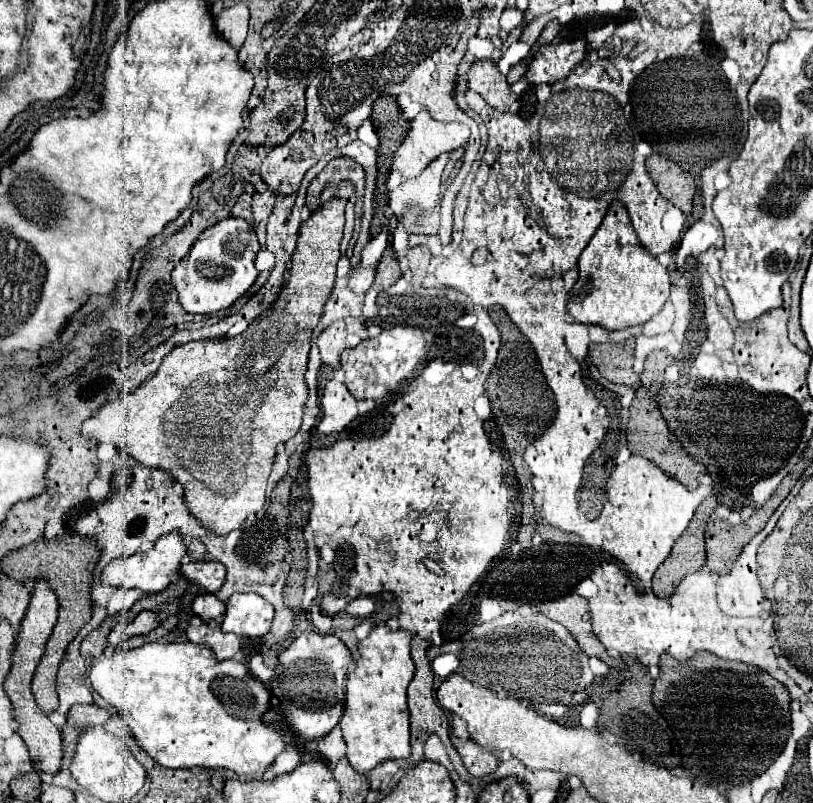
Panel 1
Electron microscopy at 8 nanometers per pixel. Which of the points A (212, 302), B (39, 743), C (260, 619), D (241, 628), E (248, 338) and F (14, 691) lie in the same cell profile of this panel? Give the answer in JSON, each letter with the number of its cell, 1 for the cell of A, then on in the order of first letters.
{"A":1,"B":2,"C":3,"D":3,"E":4,"F":2}

